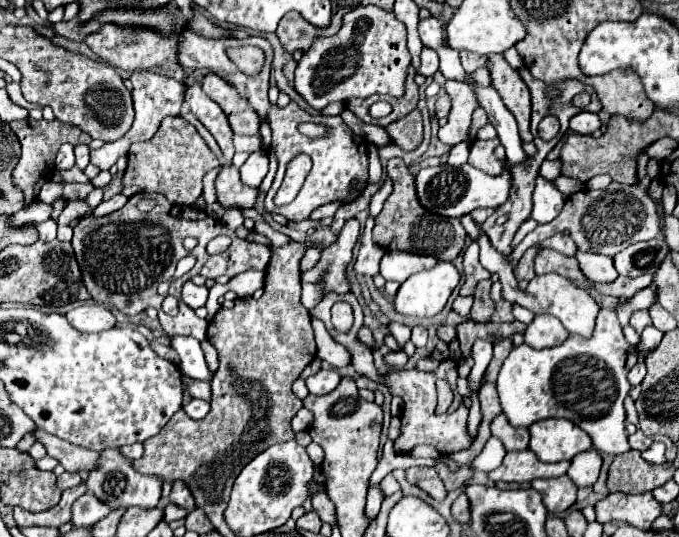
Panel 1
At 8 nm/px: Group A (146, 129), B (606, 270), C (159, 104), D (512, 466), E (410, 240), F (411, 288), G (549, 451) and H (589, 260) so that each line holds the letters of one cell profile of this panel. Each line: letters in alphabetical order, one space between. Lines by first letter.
A C
B H
D
E
F
G

